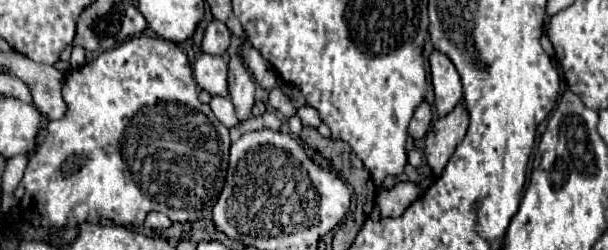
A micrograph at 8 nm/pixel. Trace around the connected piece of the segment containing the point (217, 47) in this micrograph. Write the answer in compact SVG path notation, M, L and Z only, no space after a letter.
M212 20L202 40L202 52L212 56L224 56L228 46L230 46L230 30L226 28L226 24Z

